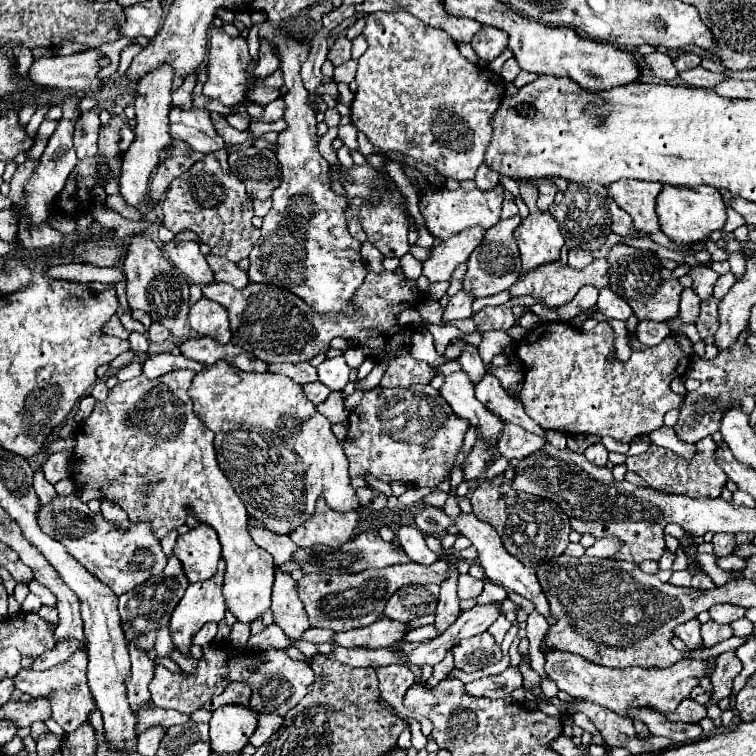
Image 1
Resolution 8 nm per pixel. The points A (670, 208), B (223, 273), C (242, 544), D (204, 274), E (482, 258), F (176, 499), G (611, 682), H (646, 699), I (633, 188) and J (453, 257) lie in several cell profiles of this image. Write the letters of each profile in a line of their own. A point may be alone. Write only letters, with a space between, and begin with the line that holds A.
A
B
C F
D
E
G H
I
J

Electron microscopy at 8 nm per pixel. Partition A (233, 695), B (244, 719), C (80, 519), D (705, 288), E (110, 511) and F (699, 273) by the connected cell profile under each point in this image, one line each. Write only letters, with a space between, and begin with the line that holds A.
A
B
C
D F
E

